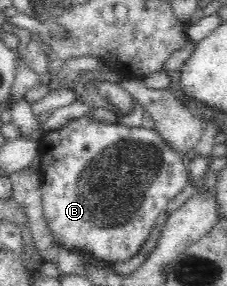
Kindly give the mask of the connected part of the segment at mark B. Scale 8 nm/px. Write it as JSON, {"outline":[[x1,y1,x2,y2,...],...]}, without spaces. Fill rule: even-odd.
{"outline":[[87,114,73,118,57,129,43,131,37,144,43,220,49,234,61,248,89,254,109,264,136,255,157,223,157,217,188,185,184,155,178,155,169,147,155,129,101,123]]}

